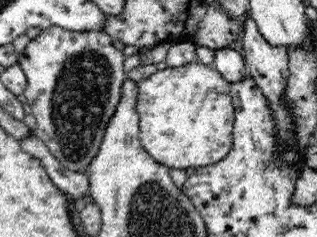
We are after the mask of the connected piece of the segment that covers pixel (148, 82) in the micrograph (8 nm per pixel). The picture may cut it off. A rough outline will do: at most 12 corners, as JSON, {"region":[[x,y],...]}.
{"region":[[194,60],[138,86],[139,141],[190,172],[228,156],[231,84]]}

